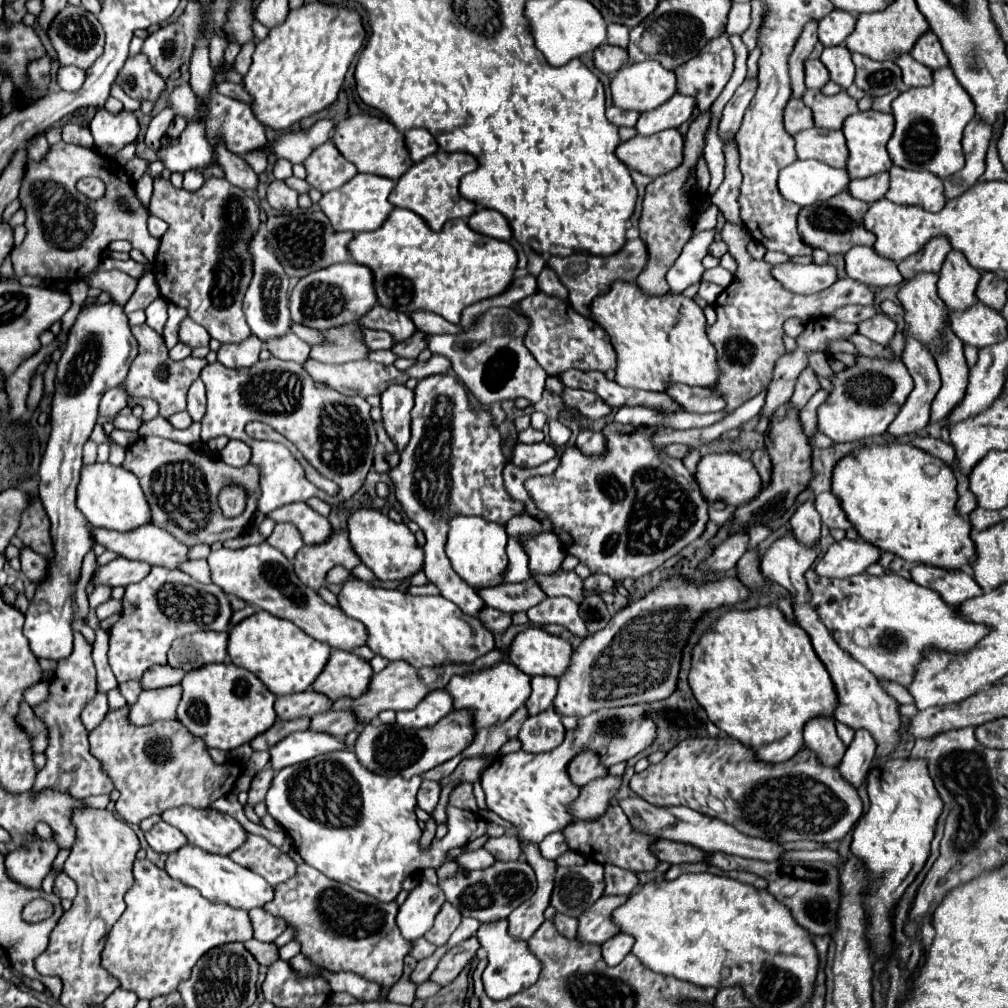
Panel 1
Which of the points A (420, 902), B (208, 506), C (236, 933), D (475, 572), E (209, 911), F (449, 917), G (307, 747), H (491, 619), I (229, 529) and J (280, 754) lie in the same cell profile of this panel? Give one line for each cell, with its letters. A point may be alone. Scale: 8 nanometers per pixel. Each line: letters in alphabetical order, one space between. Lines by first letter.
A
B I
C E
D
F
G J
H

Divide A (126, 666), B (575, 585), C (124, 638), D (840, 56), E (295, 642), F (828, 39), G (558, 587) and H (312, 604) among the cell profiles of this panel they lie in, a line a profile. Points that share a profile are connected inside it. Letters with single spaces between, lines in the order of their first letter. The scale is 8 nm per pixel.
A C
B G
D
E
F
H

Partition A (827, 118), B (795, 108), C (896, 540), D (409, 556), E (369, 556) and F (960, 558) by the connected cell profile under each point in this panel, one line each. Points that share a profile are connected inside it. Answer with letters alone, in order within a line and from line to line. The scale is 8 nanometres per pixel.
A
B
C F
D E

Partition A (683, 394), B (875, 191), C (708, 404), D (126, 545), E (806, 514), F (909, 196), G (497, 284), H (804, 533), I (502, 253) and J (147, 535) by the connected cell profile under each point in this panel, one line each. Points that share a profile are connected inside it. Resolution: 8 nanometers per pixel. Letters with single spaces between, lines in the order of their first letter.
A C
B
D J
E H
F
G I

